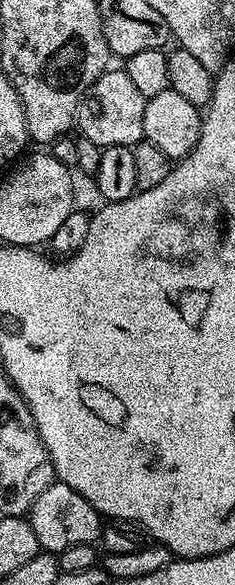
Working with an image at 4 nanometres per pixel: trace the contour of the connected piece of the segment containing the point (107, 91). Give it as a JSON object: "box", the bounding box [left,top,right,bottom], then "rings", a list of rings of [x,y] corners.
{"box":[77,70,147,149],"rings":[[[108,70],[102,72],[93,82],[93,86],[83,95],[77,113],[77,128],[80,128],[82,139],[98,144],[100,149],[109,146],[125,146],[130,148],[144,139],[145,106],[147,97],[137,90],[137,86],[129,79],[126,70]]]}

